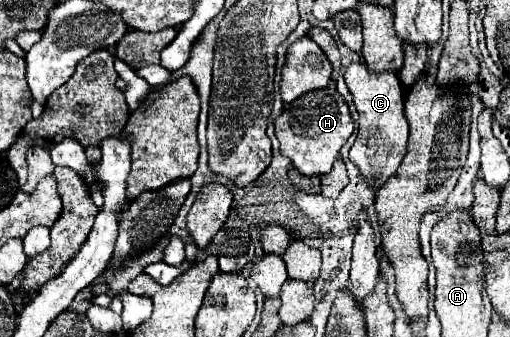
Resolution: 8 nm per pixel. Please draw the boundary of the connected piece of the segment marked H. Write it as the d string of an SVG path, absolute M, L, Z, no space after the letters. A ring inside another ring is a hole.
M334 87L316 89L316 91L302 95L300 99L296 99L292 103L290 109L286 109L276 119L274 127L276 127L276 137L280 141L282 155L288 157L294 163L294 167L306 177L330 173L334 161L338 159L342 145L354 131L354 123L348 113L348 105ZM320 93L324 97L320 97L320 101L316 101L318 99L316 95L320 95Z

